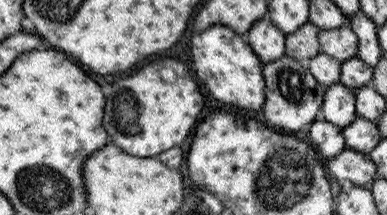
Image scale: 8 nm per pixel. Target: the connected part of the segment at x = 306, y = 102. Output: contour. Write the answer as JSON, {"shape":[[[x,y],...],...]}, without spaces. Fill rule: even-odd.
{"shape":[[[284,56],[262,66],[261,74],[265,83],[265,99],[260,114],[270,128],[276,128],[282,134],[294,134],[308,130],[309,125],[318,120],[327,88],[311,76],[305,63]]]}

